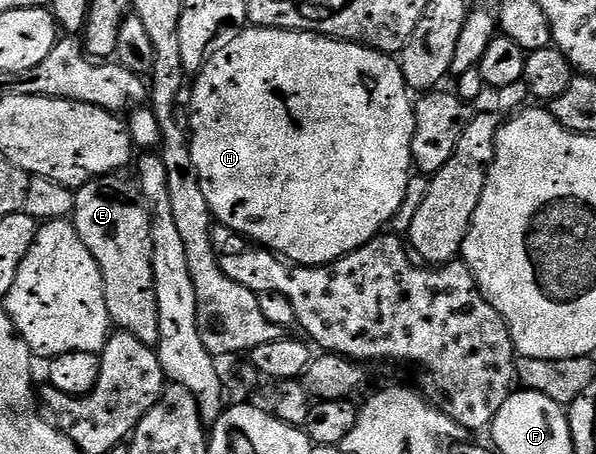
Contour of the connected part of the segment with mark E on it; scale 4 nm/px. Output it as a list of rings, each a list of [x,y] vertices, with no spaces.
[[[123,175],[96,177],[75,190],[75,212],[73,224],[81,243],[89,247],[105,287],[105,307],[111,316],[111,324],[116,330],[141,339],[141,343],[158,346],[161,339],[161,319],[157,319],[157,295],[153,287],[153,235],[151,234],[151,216],[146,204],[137,196],[137,189],[123,178]]]

